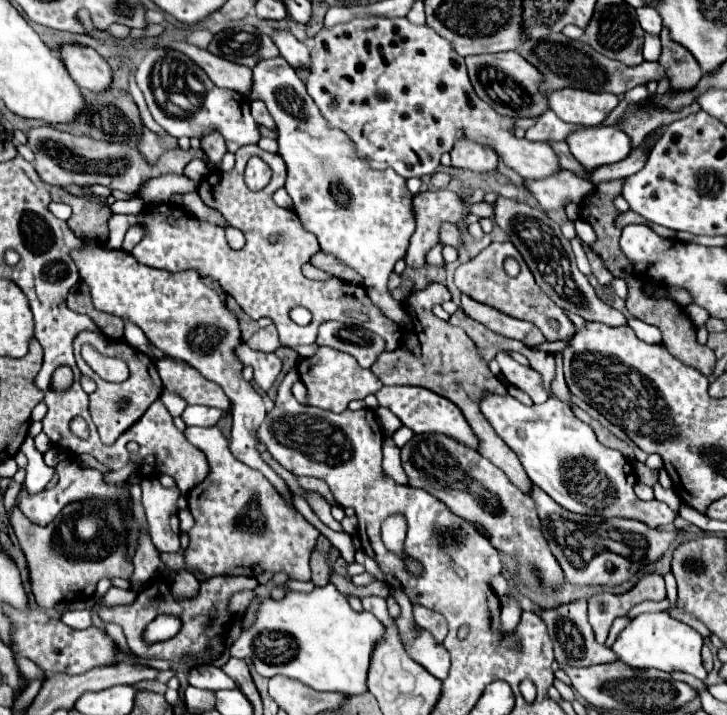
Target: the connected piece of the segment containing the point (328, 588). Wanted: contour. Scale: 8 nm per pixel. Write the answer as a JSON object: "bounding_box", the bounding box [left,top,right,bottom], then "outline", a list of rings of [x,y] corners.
{"bounding_box":[230,582,386,696],"outline":[[[330,582],[322,588],[312,590],[310,594],[288,592],[282,600],[264,598],[258,606],[254,626],[242,632],[240,640],[232,644],[230,654],[234,658],[250,658],[258,674],[266,678],[282,674],[288,678],[296,678],[314,690],[332,690],[332,692],[342,692],[346,696],[356,696],[368,692],[366,680],[368,680],[372,652],[378,646],[378,642],[384,638],[384,634],[386,634],[386,626],[376,616],[372,616],[370,612],[352,610],[346,598]]]}

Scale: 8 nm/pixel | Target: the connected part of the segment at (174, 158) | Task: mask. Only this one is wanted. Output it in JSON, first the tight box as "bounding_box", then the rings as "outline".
{"bounding_box":[28,126,192,192],"outline":[[[36,126],[28,130],[28,146],[34,152],[34,170],[38,176],[52,184],[52,186],[68,186],[68,184],[78,184],[78,186],[88,186],[88,184],[102,184],[112,190],[122,190],[122,192],[136,192],[138,186],[154,176],[162,176],[168,172],[182,174],[184,166],[192,158],[192,154],[186,154],[182,150],[176,152],[164,152],[160,160],[150,166],[144,156],[124,144],[106,144],[98,140],[90,140],[86,136],[74,136],[70,132],[60,132],[52,126]]]}

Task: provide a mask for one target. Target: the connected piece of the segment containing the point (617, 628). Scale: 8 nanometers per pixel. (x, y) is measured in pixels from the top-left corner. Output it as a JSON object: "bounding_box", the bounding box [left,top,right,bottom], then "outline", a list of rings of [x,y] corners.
{"bounding_box":[606,616,630,646],"outline":[[[628,616],[616,618],[614,624],[612,624],[612,628],[610,628],[610,636],[608,636],[608,640],[606,640],[606,646],[612,646],[614,640],[616,640],[616,636],[618,636],[618,634],[628,626],[628,624],[630,624],[630,618],[628,618]]]}

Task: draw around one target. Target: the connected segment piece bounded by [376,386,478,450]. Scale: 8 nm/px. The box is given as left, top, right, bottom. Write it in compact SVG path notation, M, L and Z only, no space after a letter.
M384 386L378 394L376 394L380 406L390 408L400 420L402 424L406 424L410 430L414 430L416 434L444 434L454 438L456 442L478 450L478 438L472 432L470 424L466 422L464 414L460 408L456 408L454 402L450 402L448 398L428 390L428 388L420 388L420 386Z

